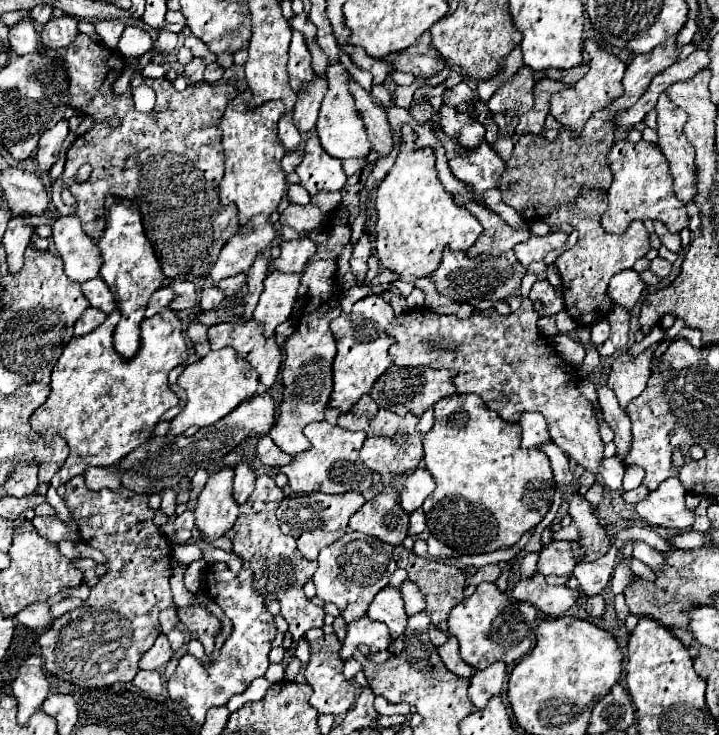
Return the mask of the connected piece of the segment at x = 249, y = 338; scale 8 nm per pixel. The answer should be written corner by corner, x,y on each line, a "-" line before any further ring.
256,321
248,323
218,323
208,329
208,341
210,349
222,349
232,347
236,353
248,361
260,377
260,383
270,389
276,383
276,375
282,363
282,351
276,345
276,339
266,339
260,335
260,325

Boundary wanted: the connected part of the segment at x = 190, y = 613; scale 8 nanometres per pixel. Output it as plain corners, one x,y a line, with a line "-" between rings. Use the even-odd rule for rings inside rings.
200,605
178,609
178,617
188,627
188,631
198,633
198,639
204,645
206,655
210,655
214,651
214,639
222,627
220,619
214,617
206,607
200,607

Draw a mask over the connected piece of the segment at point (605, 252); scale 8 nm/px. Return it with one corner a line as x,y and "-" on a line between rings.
588,187
576,197
576,201
556,207
544,219
544,223
570,223
578,231
578,243
556,259
556,267
564,283
566,309
572,315
572,319
582,327
594,325
596,321
602,321
610,313
614,305
612,299
608,297
610,279
624,269
632,269
632,265
638,259
646,257
646,253
650,251
648,231
640,221
634,221
628,233
612,235
612,233
606,233
600,225
602,209
606,209
606,193
602,193
600,189

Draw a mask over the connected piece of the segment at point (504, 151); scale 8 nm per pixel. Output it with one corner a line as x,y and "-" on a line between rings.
498,133
498,139
496,139
496,143
494,143
494,151
496,151
504,161
508,161
510,155
512,155
512,149
514,149
512,137
506,135
506,133

